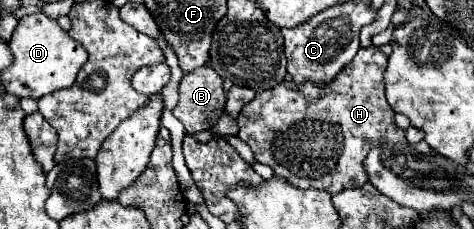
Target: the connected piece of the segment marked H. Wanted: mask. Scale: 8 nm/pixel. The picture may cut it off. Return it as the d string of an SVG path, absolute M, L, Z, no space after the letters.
M370 46L370 48L360 48L358 54L352 58L352 62L334 78L334 82L330 82L328 86L312 86L312 84L304 84L300 86L300 90L292 84L292 82L282 82L274 88L268 88L268 90L262 90L254 96L254 100L250 100L238 114L238 126L240 126L240 132L238 136L252 148L254 152L254 158L260 162L260 164L268 164L276 176L284 178L286 182L290 182L292 186L296 188L318 188L318 190L324 190L324 192L330 192L330 194L338 194L346 188L360 188L362 184L368 182L368 174L366 174L366 168L364 168L364 158L368 156L368 152L376 146L380 146L385 142L400 142L400 128L398 128L394 122L395 112L390 110L388 102L386 102L386 94L384 94L384 72L386 72L386 60L388 56L376 48L376 46Z

